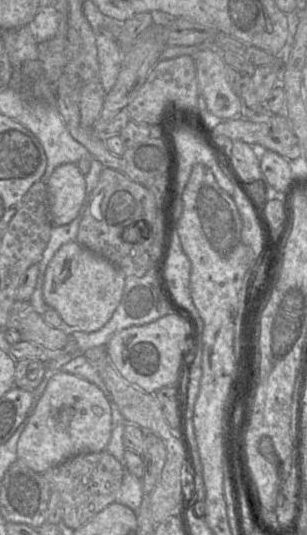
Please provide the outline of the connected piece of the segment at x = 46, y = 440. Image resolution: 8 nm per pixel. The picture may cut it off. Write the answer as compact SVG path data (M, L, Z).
M56 371L41 397L34 402L27 424L17 443L17 457L37 473L44 473L59 463L83 453L104 451L112 435L112 411L109 397L98 386L77 375Z

